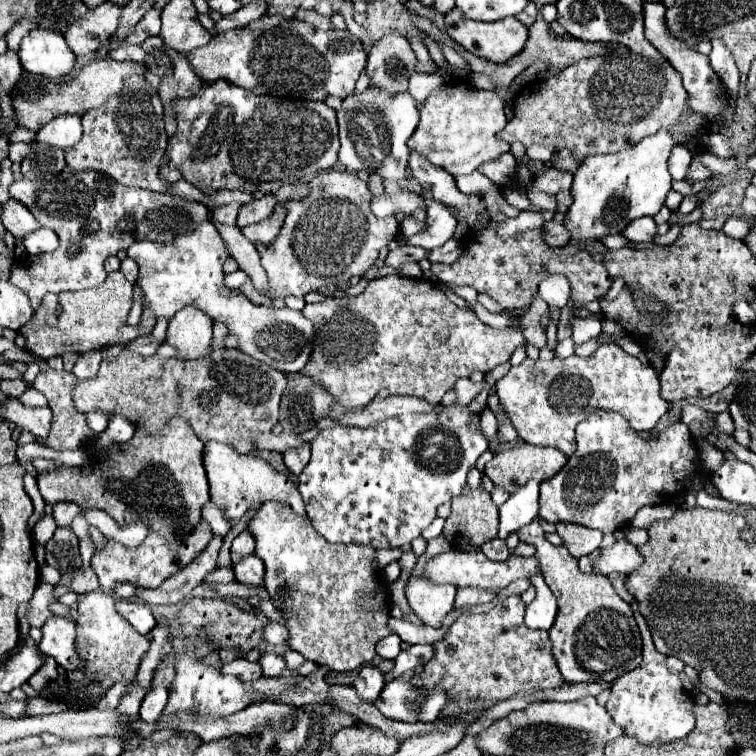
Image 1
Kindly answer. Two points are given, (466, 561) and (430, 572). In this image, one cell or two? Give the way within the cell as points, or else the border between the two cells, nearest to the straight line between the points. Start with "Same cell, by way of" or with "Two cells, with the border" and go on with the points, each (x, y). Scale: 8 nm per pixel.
Same cell, by way of (449, 571)

